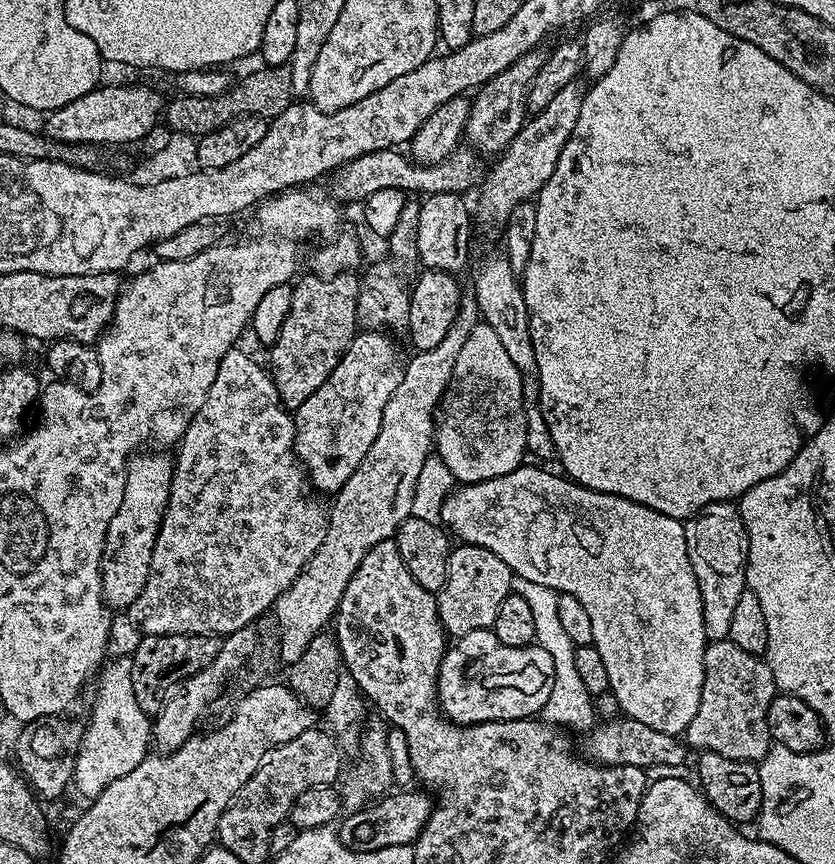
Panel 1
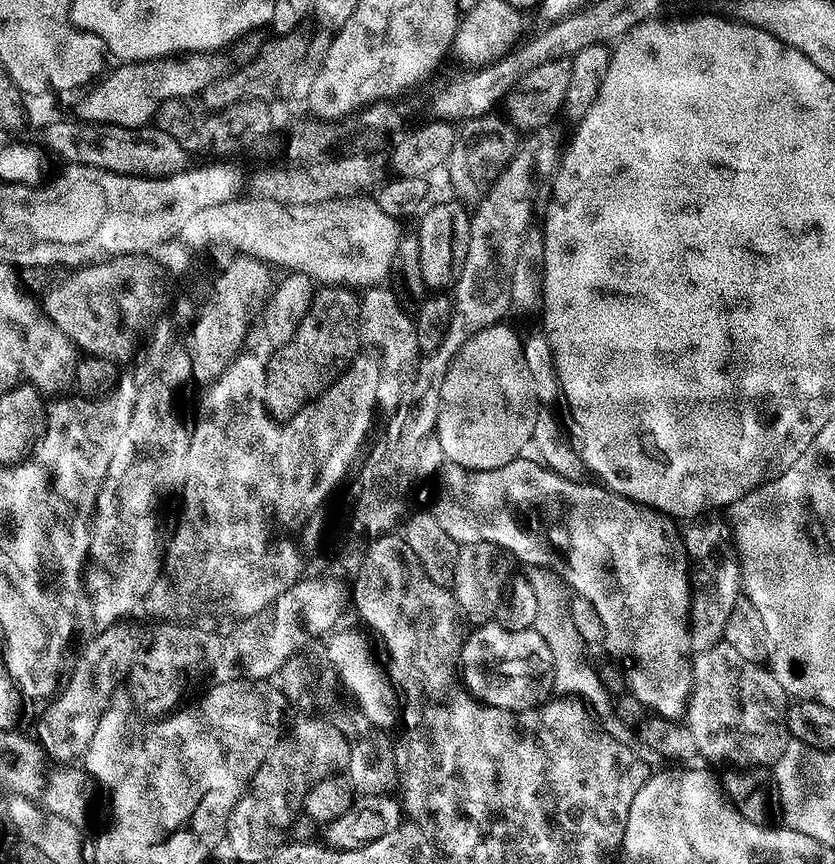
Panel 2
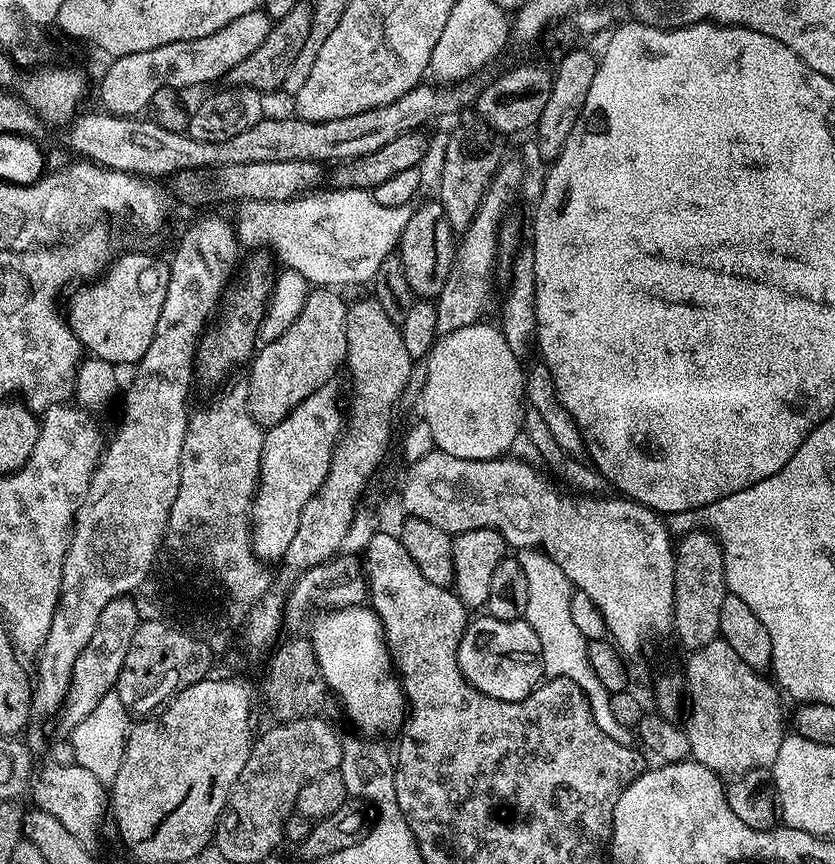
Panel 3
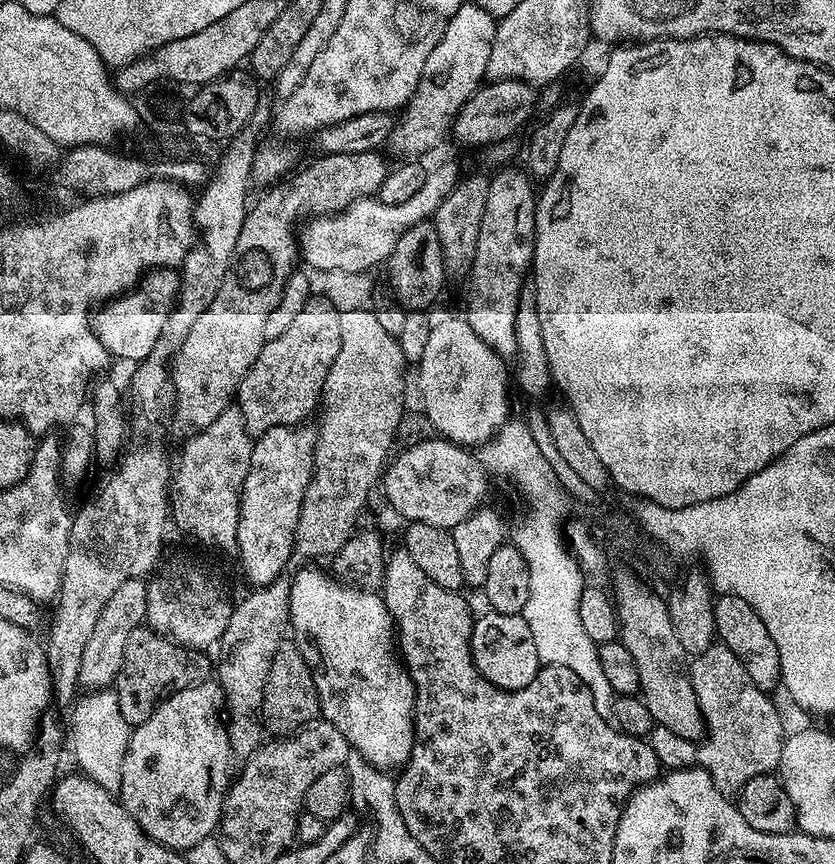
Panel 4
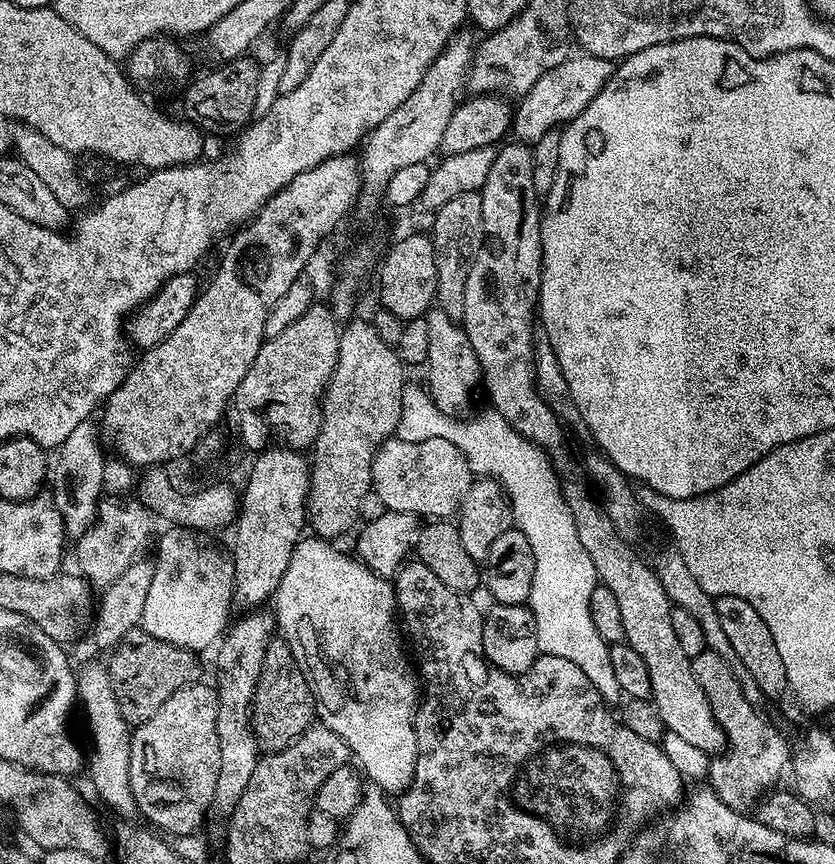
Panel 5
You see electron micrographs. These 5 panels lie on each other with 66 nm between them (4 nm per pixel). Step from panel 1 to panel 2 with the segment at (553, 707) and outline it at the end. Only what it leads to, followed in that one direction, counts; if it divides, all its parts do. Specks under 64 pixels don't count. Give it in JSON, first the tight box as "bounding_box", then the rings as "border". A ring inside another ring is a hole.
{"bounding_box":[530,570,629,741],"border":[[[536,570],[531,573],[530,583],[534,590],[536,599],[536,622],[535,630],[546,638],[546,646],[550,646],[550,658],[552,659],[551,675],[556,676],[557,693],[568,698],[579,698],[594,713],[595,719],[599,721],[605,732],[609,732],[615,740],[627,741],[629,725],[616,716],[616,710],[610,697],[610,692],[604,686],[601,673],[588,665],[584,657],[586,645],[584,639],[574,630],[574,622],[570,618],[569,589],[563,580],[554,572],[547,570]]]}

